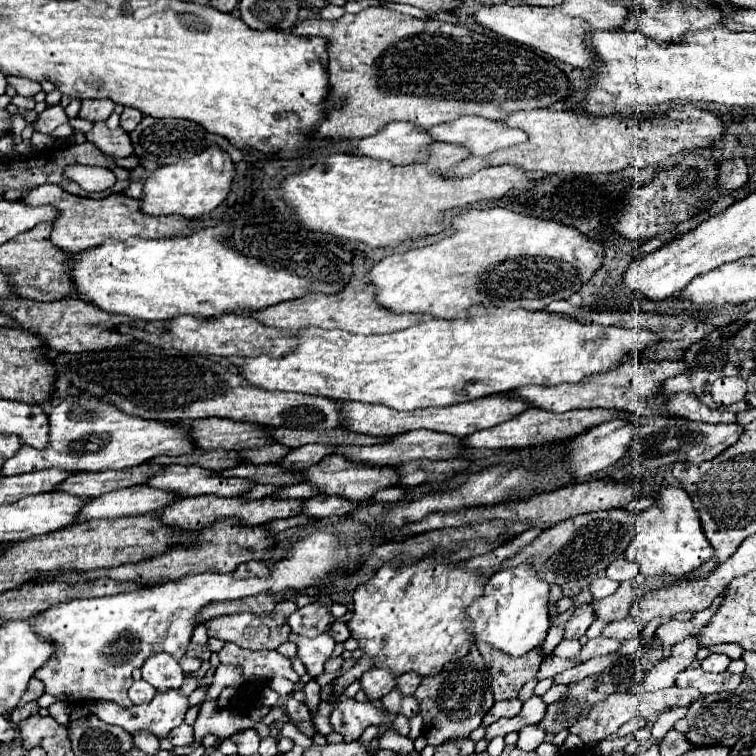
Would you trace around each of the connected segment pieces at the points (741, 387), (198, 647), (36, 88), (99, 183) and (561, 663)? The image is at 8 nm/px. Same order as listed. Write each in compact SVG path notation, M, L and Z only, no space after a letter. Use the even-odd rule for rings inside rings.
M732 376L732 378L718 378L712 386L714 398L744 398L748 390L748 384L744 378Z
M192 642L186 650L188 656L196 656L196 658L210 658L210 648L208 644L198 644L198 642Z
M8 76L8 82L16 88L16 92L20 96L34 96L36 92L40 92L40 84L34 80L24 80L24 78L16 78L16 76Z
M74 164L66 168L66 176L74 182L78 182L86 192L102 192L106 188L110 188L116 178L112 174L112 170L108 168L96 168L96 166L82 166L82 164Z
M548 656L544 658L542 666L540 666L540 672L538 672L538 678L544 680L544 678L550 678L550 676L556 676L572 666L576 666L578 662L576 660L570 660L570 658L558 658L558 656Z

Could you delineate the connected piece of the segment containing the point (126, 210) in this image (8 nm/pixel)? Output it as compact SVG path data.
M42 184L34 190L30 190L24 198L24 204L28 206L44 206L50 204L58 210L58 218L52 222L52 232L50 232L50 242L60 248L66 254L76 254L78 250L86 250L90 246L102 244L106 238L130 238L130 236L140 236L140 238L168 238L174 234L190 234L192 228L188 226L190 220L178 218L178 216L150 216L142 214L138 210L138 200L132 200L124 194L110 194L102 200L92 200L92 198L80 198L74 194L64 192L56 184Z

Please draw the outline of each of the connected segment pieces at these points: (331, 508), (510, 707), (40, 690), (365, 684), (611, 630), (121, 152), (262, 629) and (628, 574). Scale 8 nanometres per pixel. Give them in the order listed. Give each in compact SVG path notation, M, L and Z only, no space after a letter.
M314 496L314 498L306 498L302 500L302 510L300 514L310 516L310 518L324 518L324 516L332 516L332 514L348 514L352 510L356 510L360 504L354 502L346 502L344 498L334 498L334 496Z
M510 698L510 700L500 700L500 702L496 702L492 708L490 708L490 712L486 714L486 718L482 720L482 724L484 726L490 726L492 722L496 722L496 720L500 720L500 718L512 718L512 716L516 716L518 712L520 712L520 708L522 708L522 702L518 700L518 698Z
M32 678L28 690L26 690L26 694L20 698L20 704L18 704L18 706L24 706L24 704L30 702L30 700L38 700L42 694L44 694L44 684L42 684L38 678Z
M372 668L372 670L364 672L360 682L362 682L362 690L368 694L368 698L378 700L396 686L398 676L394 676L392 670L386 670L386 668Z
M628 614L624 620L616 620L616 622L610 622L606 628L604 628L604 636L610 636L610 638L624 638L624 640L632 640L632 638L638 638L640 632L642 632L642 622L638 618L634 618L632 614Z
M96 122L94 128L86 134L86 138L100 152L104 152L106 156L112 156L112 158L126 158L126 156L132 156L132 152L134 152L128 132L124 132L122 128L110 130L106 126L106 122Z
M292 600L278 602L272 610L272 614L252 614L252 612L240 612L240 614L228 614L228 616L218 616L206 622L208 626L208 636L210 638L220 638L226 642L234 642L242 648L252 648L252 650L276 650L282 642L288 640L290 626L288 626L288 616L296 612L296 604Z
M618 556L608 568L606 568L606 576L610 580L616 580L616 582L624 582L624 580L630 580L638 574L638 564L636 562L630 562L626 560L624 556Z

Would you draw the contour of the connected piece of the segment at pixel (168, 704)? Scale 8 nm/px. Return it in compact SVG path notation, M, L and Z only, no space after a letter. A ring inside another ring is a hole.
M172 688L166 692L156 692L154 700L150 704L140 704L140 706L130 706L122 708L114 702L90 702L90 712L96 714L102 722L122 726L126 732L138 732L138 730L148 730L156 734L158 738L168 736L168 732L184 722L184 716L188 712L188 696L180 692L180 688Z

